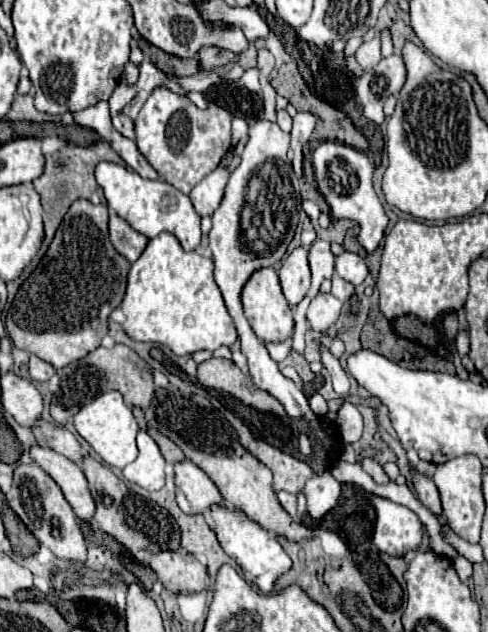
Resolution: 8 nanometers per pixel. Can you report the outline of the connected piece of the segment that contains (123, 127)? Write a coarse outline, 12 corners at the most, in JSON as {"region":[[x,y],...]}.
{"region":[[115,115],[113,127],[127,139],[135,139],[133,121],[127,115]]}

